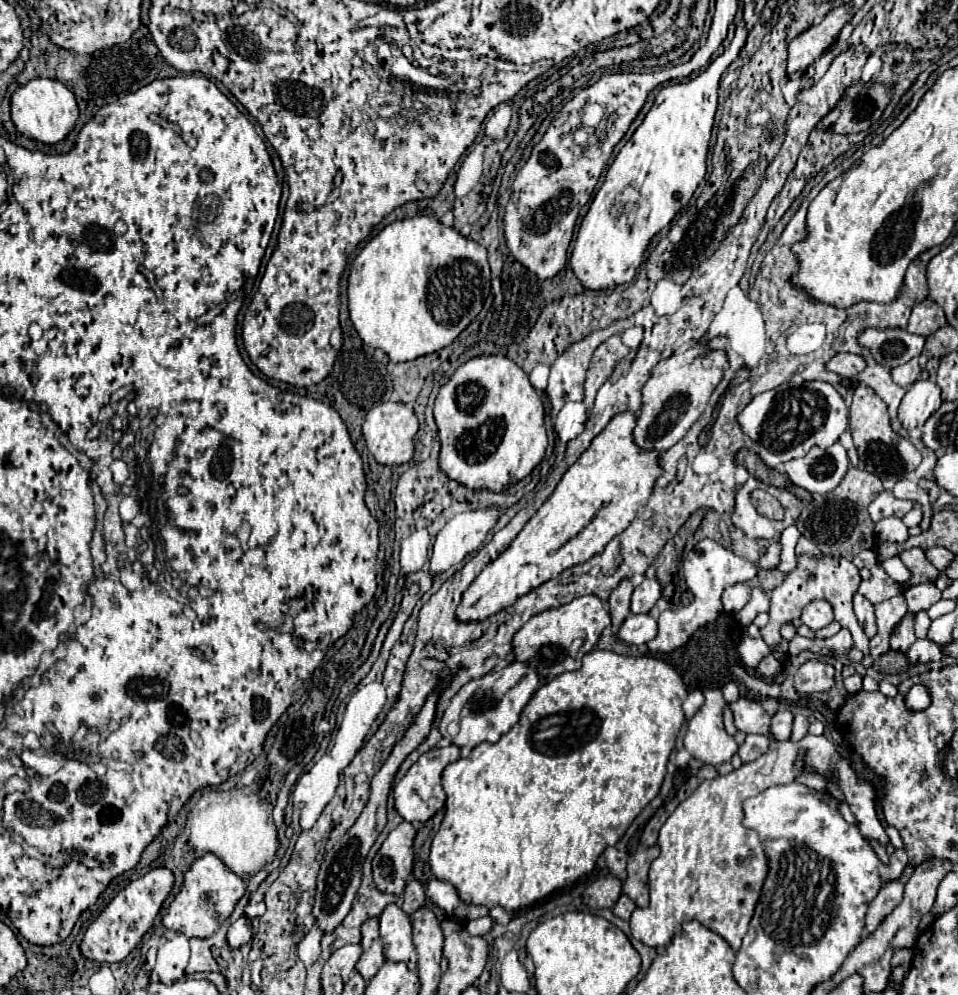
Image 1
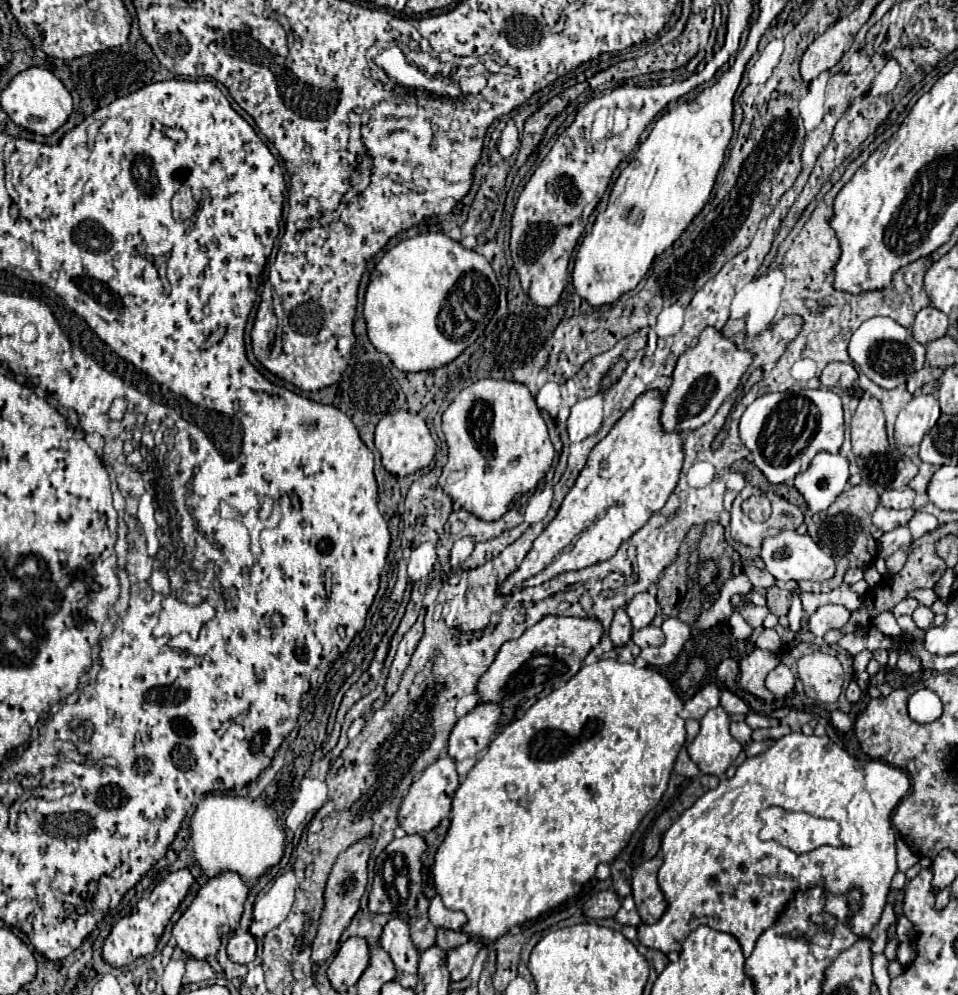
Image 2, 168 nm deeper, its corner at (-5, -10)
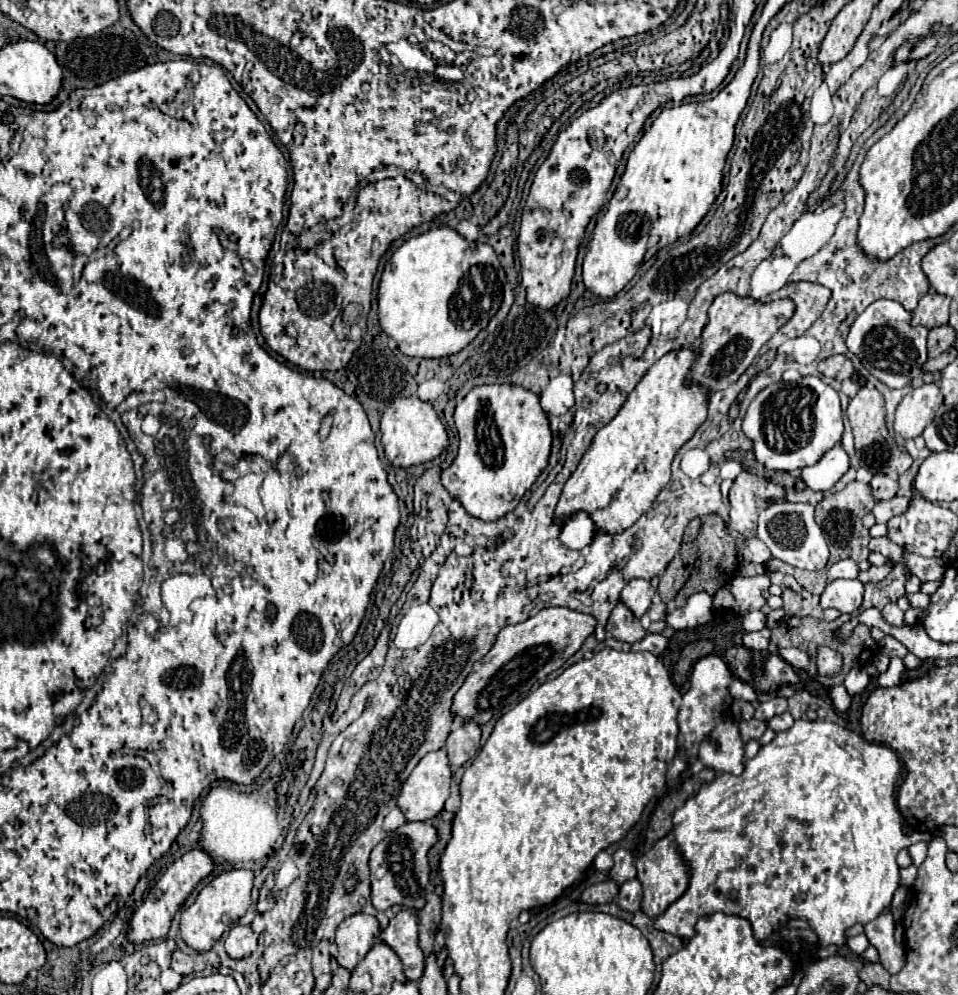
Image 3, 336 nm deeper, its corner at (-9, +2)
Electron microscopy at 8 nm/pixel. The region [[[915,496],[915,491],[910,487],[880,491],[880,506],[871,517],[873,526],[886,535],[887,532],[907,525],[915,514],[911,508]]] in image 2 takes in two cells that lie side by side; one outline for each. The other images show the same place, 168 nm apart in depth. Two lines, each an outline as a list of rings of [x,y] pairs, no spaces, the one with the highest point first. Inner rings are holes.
[[[910,487],[880,491],[880,505],[889,509],[908,509],[915,501],[915,491]]]
[[[880,505],[876,508],[875,513],[872,514],[871,520],[873,526],[886,535],[887,532],[907,525],[914,517],[914,514],[915,511],[912,508],[896,510]]]

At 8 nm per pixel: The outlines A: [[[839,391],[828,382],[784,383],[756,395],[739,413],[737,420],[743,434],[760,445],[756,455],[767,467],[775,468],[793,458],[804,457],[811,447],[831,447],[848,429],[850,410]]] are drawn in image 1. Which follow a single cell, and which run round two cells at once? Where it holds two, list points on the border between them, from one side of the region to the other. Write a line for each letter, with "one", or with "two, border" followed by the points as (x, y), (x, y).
A: one

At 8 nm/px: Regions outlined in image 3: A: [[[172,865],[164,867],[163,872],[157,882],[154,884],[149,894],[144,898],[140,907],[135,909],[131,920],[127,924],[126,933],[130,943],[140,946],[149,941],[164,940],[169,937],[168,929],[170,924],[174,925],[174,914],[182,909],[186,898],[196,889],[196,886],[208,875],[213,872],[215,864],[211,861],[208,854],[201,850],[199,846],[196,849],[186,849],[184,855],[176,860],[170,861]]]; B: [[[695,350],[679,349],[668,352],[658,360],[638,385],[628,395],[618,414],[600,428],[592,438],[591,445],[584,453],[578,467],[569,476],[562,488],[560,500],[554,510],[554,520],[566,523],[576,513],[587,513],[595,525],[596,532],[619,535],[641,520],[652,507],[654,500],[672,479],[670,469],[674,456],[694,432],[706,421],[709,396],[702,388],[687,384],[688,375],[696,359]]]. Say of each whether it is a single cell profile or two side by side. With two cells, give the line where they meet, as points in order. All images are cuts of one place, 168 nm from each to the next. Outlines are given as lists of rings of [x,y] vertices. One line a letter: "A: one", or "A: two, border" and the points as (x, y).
A: one
B: one

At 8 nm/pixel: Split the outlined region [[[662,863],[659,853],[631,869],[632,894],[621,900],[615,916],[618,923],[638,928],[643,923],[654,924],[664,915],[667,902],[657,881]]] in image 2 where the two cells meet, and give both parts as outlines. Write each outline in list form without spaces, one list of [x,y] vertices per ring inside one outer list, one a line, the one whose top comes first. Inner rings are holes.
[[[659,853],[640,866],[631,869],[632,894],[641,920],[646,924],[659,921],[667,909],[667,902],[657,881],[663,857]]]
[[[628,895],[628,897],[624,897],[624,899],[621,900],[621,907],[616,913],[615,918],[616,921],[623,926],[631,925],[631,927],[638,928],[638,926],[643,924],[631,895]]]

